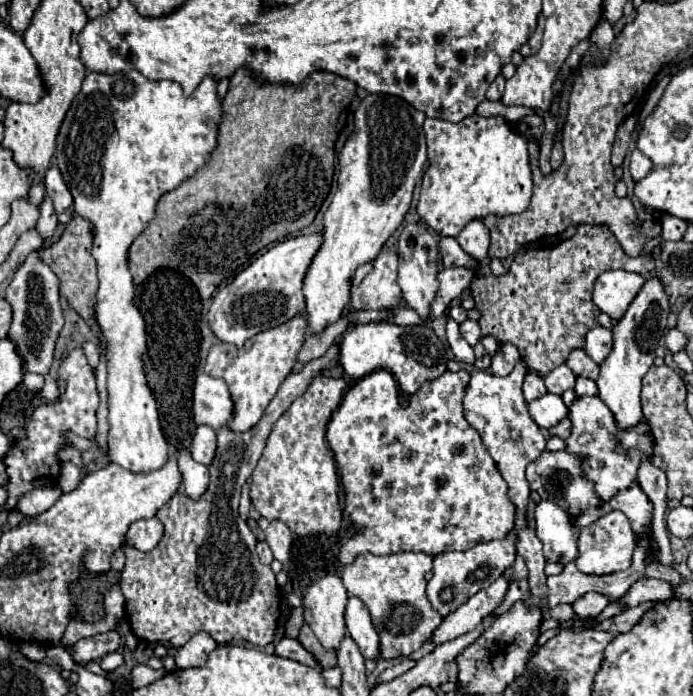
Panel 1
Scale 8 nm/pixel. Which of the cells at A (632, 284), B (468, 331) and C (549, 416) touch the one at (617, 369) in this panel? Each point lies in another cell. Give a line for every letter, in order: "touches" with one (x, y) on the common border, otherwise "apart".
A: touches (631, 301)
B: apart
C: apart

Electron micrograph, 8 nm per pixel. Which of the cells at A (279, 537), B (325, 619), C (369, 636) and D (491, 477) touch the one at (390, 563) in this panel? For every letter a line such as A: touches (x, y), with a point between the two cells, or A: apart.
A: apart
B: touches (344, 585)
C: touches (371, 621)
D: touches (390, 554)

